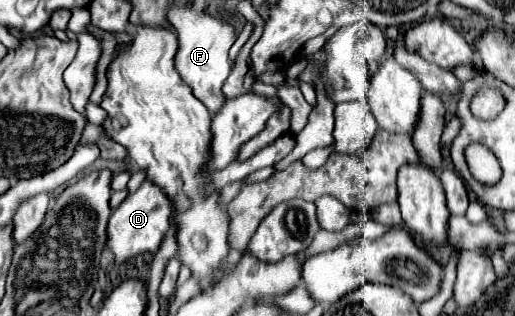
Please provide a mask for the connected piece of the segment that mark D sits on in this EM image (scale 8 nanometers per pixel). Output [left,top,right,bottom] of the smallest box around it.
[107,181,171,265]

